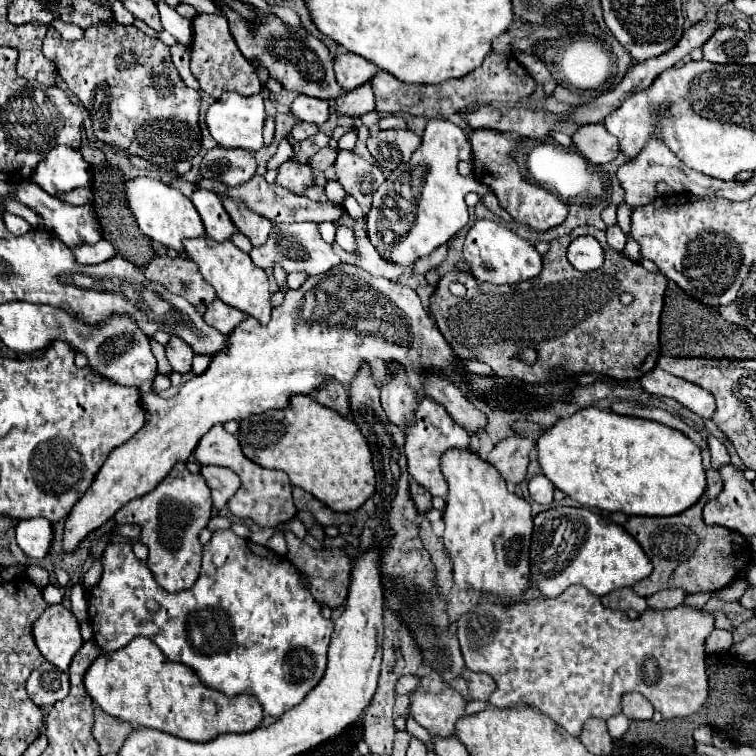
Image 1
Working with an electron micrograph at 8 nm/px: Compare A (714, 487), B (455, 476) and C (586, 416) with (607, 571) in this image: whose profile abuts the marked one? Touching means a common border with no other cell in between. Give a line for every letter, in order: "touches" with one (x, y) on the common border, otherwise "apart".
A: touches (643, 551)
B: touches (529, 550)
C: touches (593, 509)

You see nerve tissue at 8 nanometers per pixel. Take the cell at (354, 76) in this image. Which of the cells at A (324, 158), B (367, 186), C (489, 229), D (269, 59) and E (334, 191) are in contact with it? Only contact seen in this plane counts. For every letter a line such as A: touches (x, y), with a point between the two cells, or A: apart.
A: apart
B: apart
C: apart
D: touches (335, 77)
E: apart

